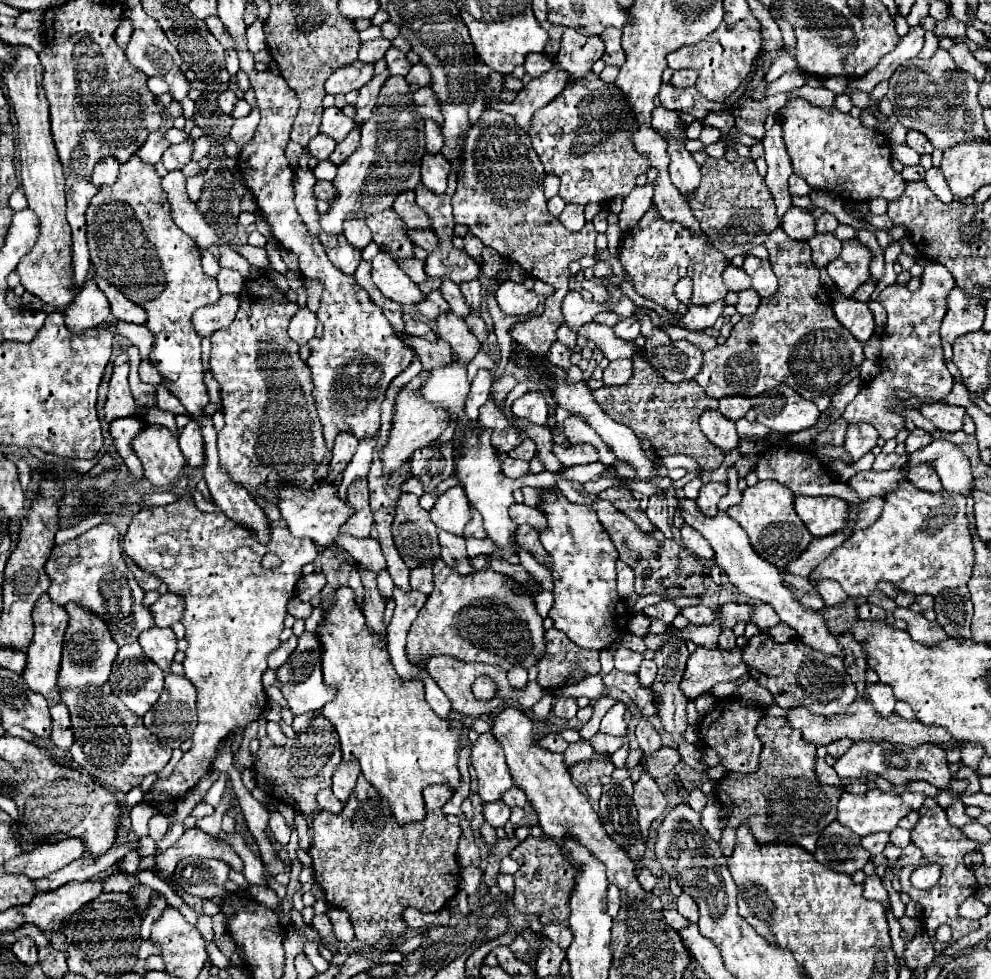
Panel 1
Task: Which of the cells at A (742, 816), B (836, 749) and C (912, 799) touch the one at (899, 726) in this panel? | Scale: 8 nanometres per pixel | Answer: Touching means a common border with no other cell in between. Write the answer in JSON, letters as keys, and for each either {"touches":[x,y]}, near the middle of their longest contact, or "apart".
{"A":{"touches":[800,731]},"B":{"touches":[840,739]},"C":"apart"}

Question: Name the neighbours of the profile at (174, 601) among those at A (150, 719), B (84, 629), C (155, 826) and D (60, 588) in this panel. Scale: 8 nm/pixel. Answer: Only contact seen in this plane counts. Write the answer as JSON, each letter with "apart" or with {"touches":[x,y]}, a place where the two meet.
{"A":"apart","B":"apart","C":"apart","D":{"touches":[153,615]}}

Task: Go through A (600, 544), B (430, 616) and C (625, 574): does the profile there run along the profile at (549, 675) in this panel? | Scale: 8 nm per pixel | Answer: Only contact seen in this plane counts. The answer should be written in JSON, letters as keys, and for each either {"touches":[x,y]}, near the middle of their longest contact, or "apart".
{"A":{"touches":[573,641]},"B":{"touches":[545,649]},"C":"apart"}

